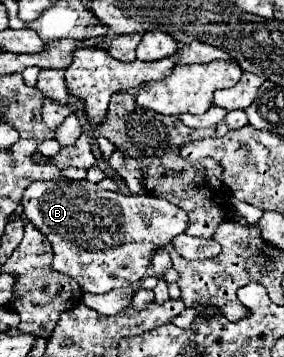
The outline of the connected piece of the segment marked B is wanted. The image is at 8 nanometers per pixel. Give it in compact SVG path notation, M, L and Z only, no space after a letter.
M89 180L33 182L23 194L23 208L25 216L53 246L53 270L75 278L91 294L139 282L151 264L153 250L183 234L189 224L187 214L163 198L107 192Z

